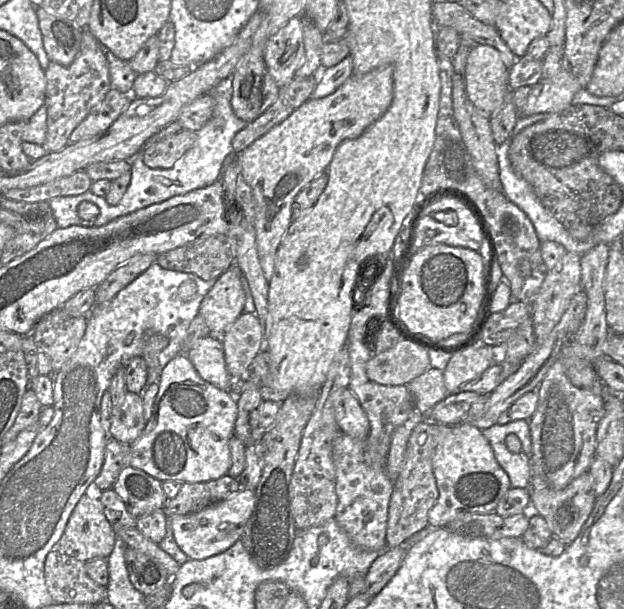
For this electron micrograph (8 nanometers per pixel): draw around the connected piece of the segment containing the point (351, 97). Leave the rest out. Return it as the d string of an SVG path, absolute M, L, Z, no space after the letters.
M383 64L363 74L352 74L333 93L308 99L289 117L236 154L255 203L254 227L260 265L270 282L278 246L292 221L295 196L326 171L341 142L360 136L388 109L393 100L393 66Z

